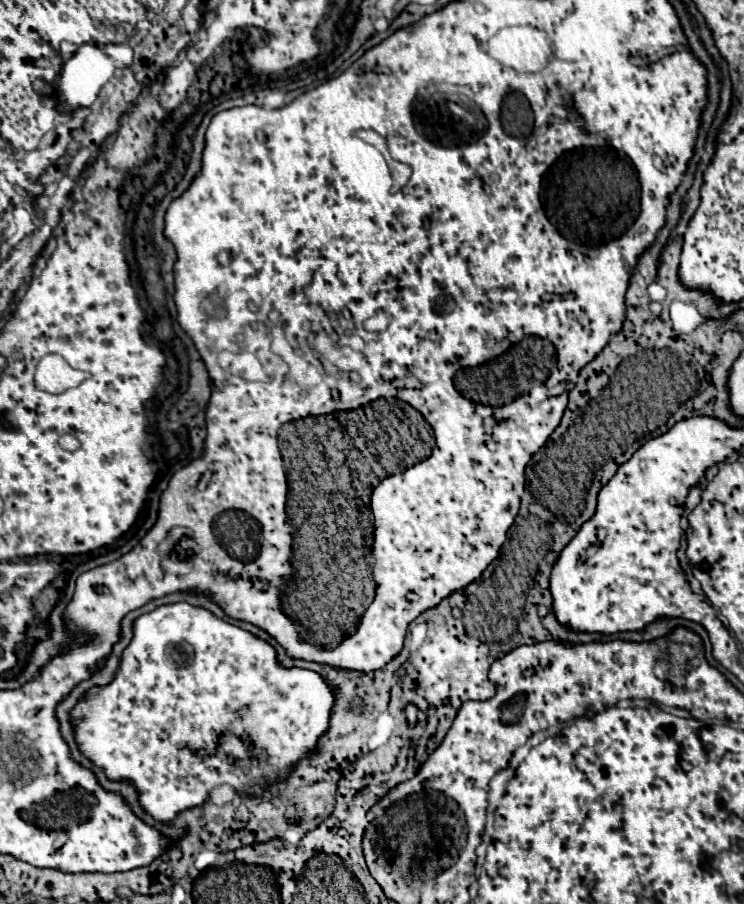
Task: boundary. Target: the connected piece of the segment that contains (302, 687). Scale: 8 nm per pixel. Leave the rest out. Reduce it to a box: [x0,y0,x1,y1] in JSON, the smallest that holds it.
[72,603,332,823]

